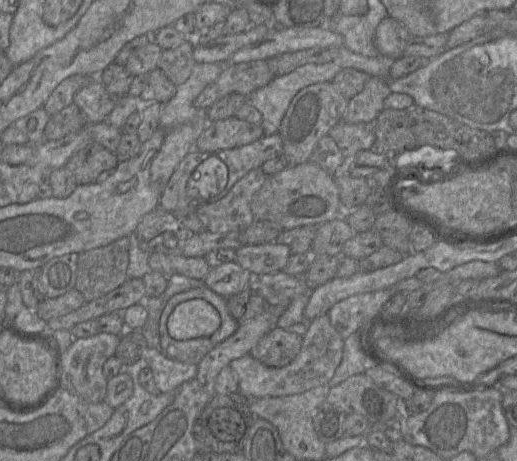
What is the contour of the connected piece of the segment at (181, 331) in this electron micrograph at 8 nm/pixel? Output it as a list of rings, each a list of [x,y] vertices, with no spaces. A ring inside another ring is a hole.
[[[200,298],[178,304],[167,321],[169,335],[175,340],[209,336],[218,329],[221,317],[216,308]]]

